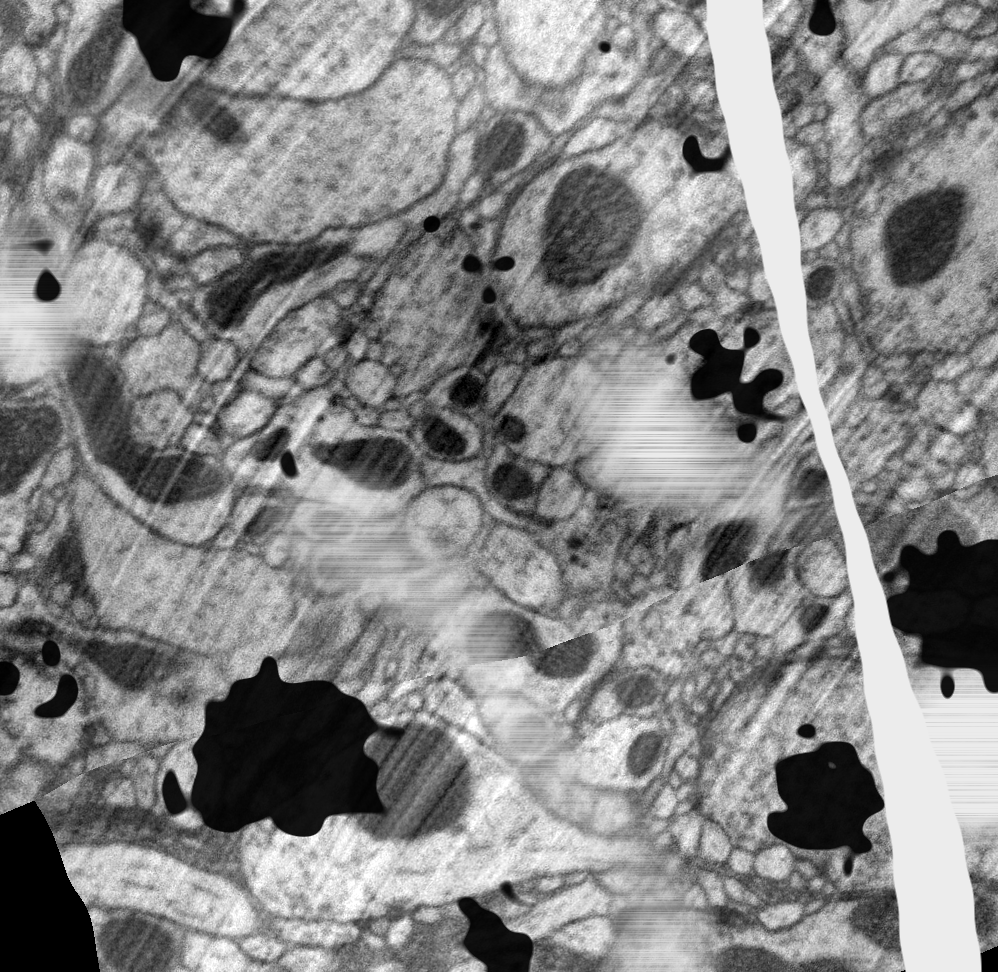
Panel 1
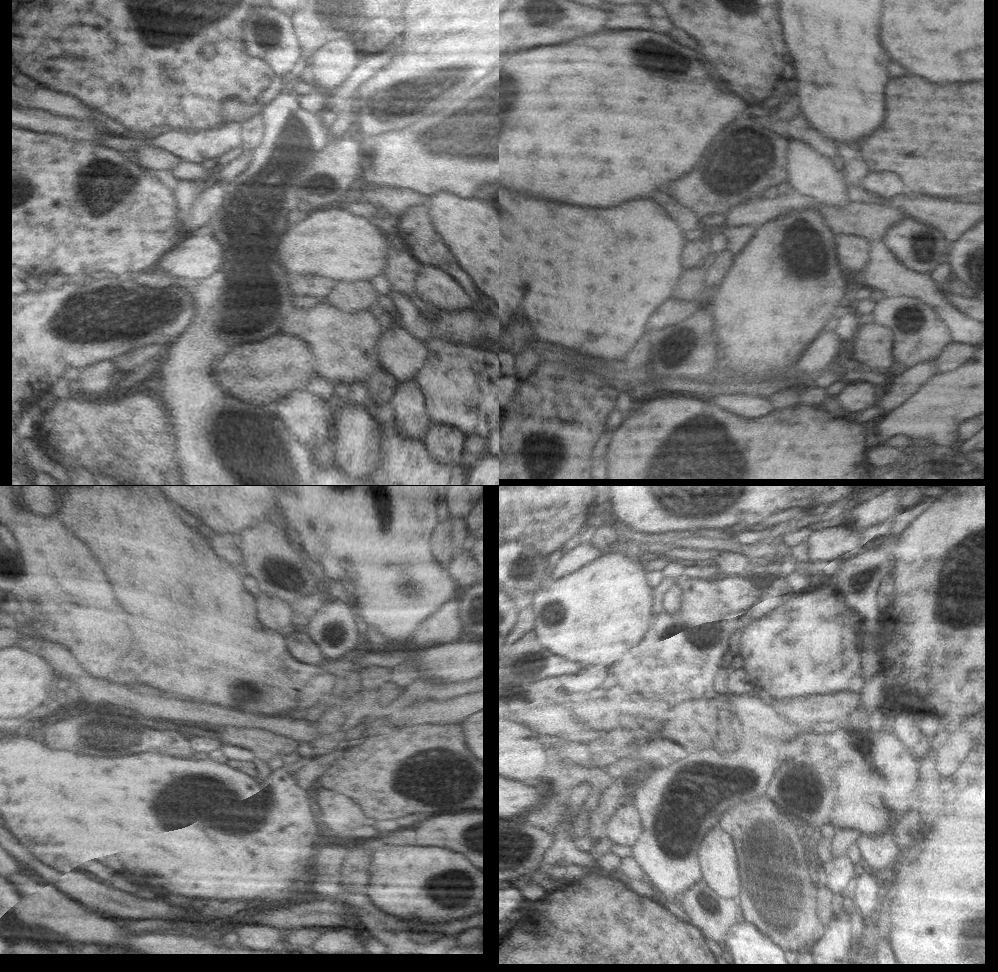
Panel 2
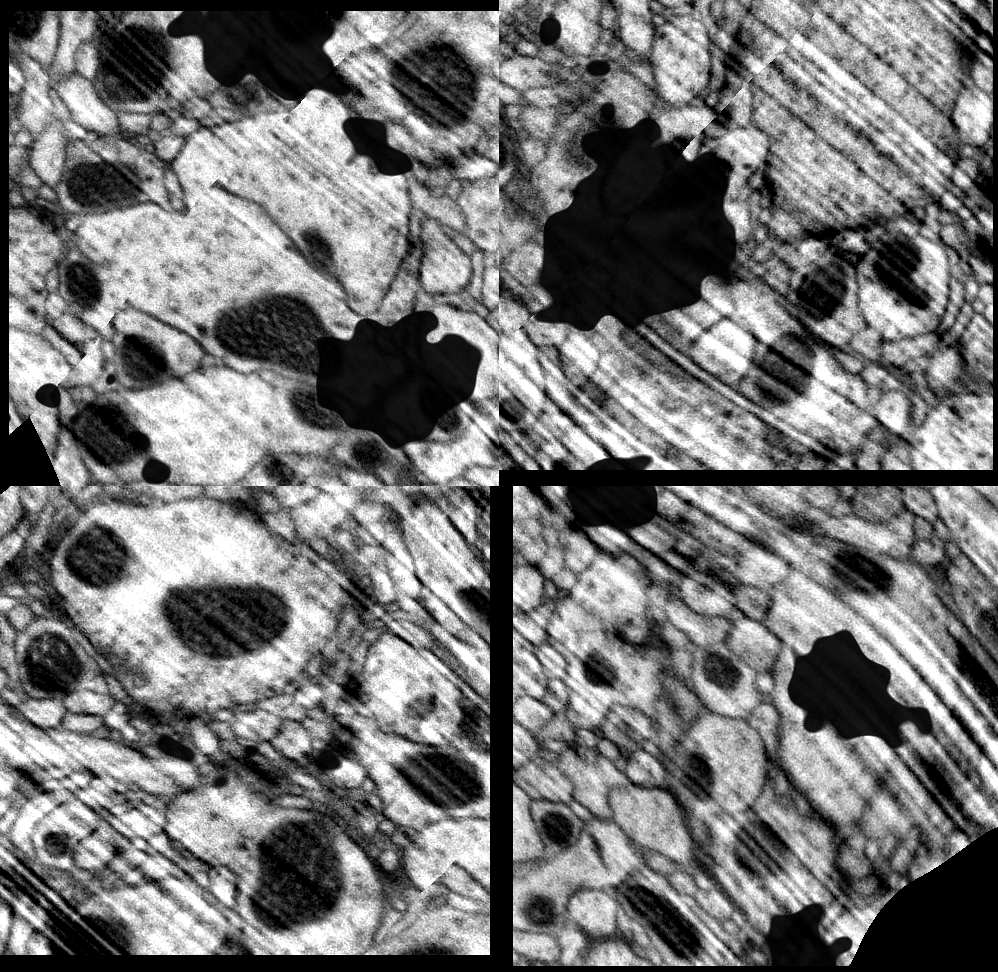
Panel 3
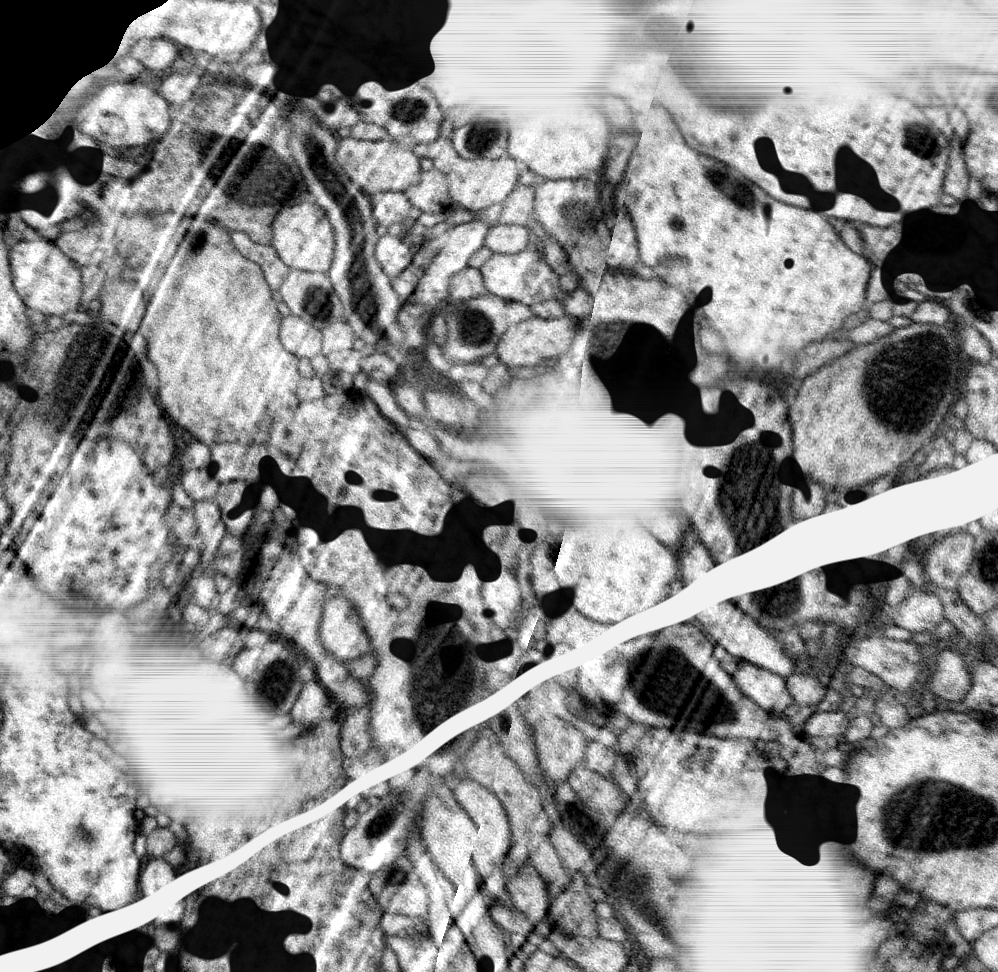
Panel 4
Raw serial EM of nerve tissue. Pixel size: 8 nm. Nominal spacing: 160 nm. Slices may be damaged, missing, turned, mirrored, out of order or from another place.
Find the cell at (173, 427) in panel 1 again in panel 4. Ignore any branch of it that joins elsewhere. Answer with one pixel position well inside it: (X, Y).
(381, 166)

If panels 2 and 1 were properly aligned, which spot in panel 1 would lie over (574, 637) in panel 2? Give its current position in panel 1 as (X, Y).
(550, 435)

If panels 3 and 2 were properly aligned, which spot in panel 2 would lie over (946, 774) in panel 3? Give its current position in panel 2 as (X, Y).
(57, 630)

